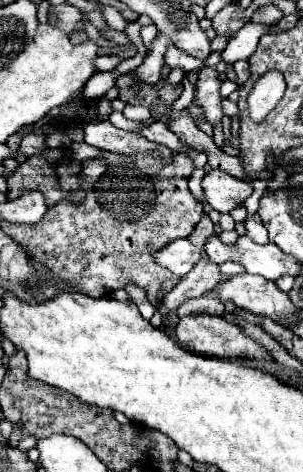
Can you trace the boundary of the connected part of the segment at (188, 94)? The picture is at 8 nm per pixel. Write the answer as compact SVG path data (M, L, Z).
M185 75L181 81L183 86L183 92L181 96L179 97L179 100L177 100L174 103L173 106L173 115L177 115L179 111L186 109L193 101L194 99L194 85L188 80L187 76Z

